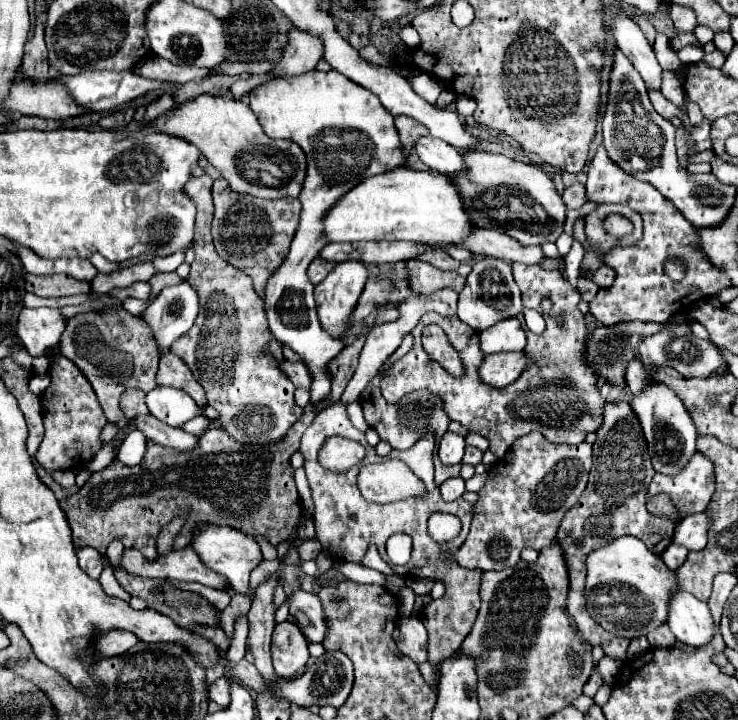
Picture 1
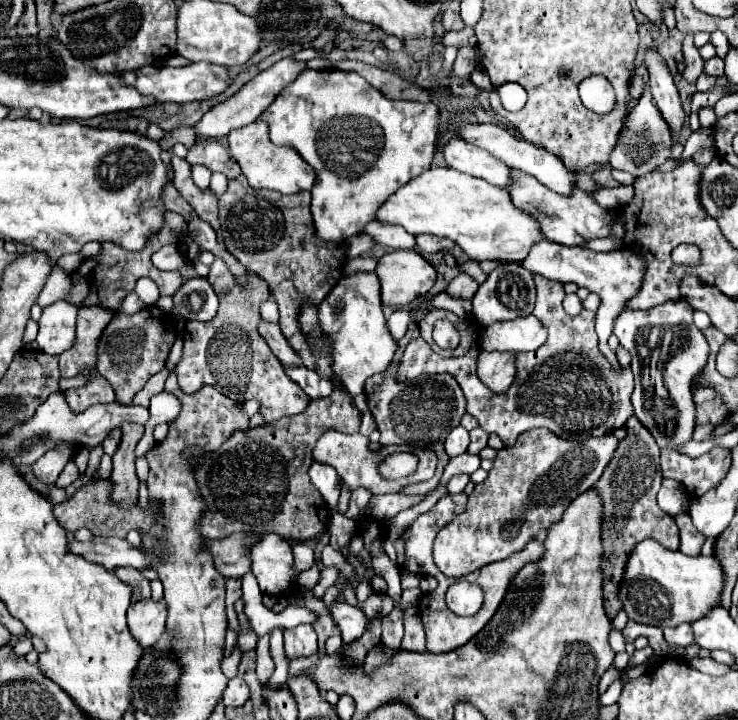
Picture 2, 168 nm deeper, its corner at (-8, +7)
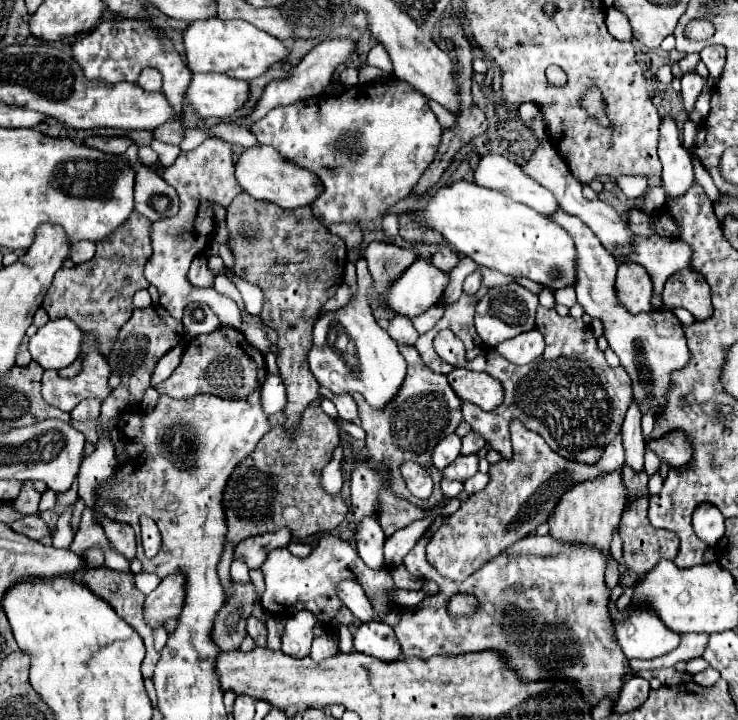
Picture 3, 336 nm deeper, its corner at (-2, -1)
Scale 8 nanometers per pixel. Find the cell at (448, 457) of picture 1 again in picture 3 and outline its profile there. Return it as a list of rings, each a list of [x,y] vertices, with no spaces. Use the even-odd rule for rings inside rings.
[[[449,434],[447,438],[443,438],[435,450],[433,450],[433,466],[437,466],[439,470],[443,470],[445,466],[449,466],[461,450],[461,438],[457,434]]]

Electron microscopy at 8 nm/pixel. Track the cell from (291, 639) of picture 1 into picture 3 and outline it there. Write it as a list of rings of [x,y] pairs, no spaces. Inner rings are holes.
[[[301,610],[295,616],[291,616],[287,620],[287,626],[281,638],[281,650],[293,658],[309,656],[311,640],[313,640],[311,628],[315,624],[317,624],[317,618],[309,610]]]

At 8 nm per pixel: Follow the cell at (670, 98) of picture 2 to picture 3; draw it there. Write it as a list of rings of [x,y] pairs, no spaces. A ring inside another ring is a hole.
[[[665,114],[659,128],[659,158],[663,164],[663,186],[667,196],[685,194],[695,182],[689,152],[681,146],[679,128],[673,116]]]

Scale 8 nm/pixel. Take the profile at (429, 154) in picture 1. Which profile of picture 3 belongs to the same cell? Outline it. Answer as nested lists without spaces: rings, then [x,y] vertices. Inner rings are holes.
[[[497,154],[481,156],[477,168],[473,170],[473,180],[479,186],[503,192],[515,202],[531,206],[539,214],[549,216],[555,210],[559,210],[559,204],[555,202],[551,192],[539,186],[535,180],[527,178],[527,174],[523,174],[519,166],[505,156]]]

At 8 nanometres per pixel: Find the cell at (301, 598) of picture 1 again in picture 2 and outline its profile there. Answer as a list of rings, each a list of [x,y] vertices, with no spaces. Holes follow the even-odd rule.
[[[335,602],[329,608],[329,614],[333,616],[335,624],[341,628],[343,642],[353,642],[361,638],[371,624],[371,620],[363,614],[359,606],[351,606],[347,602]]]

